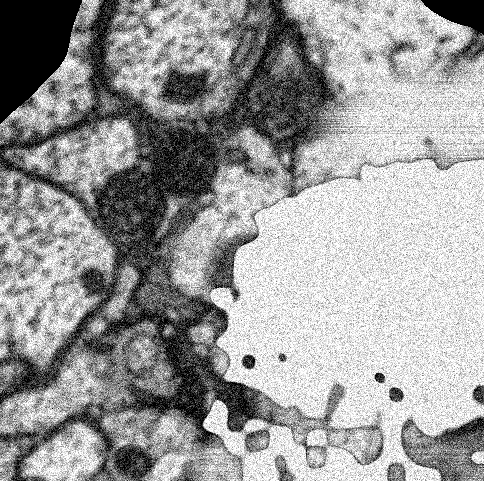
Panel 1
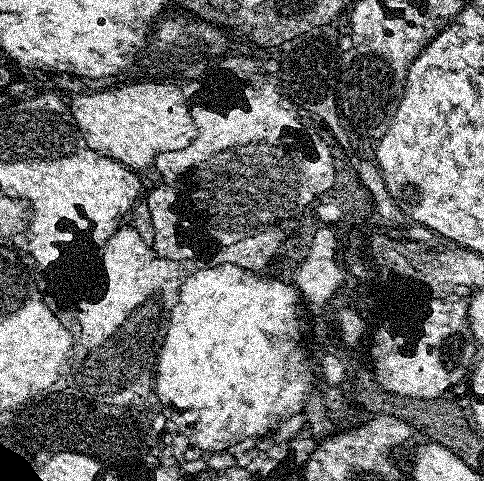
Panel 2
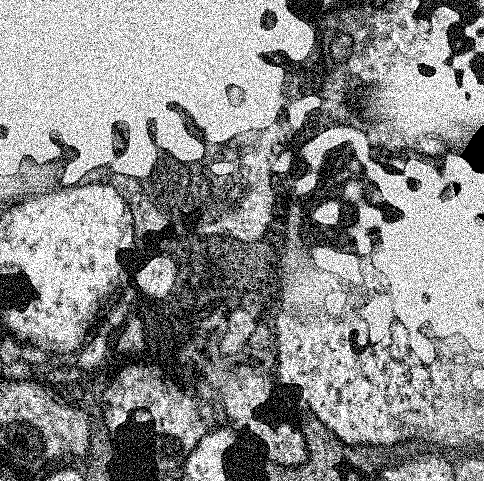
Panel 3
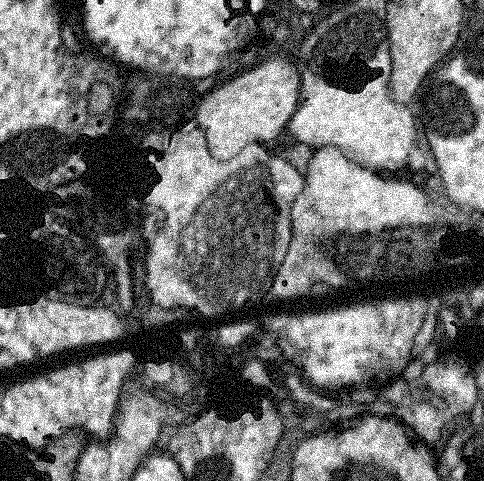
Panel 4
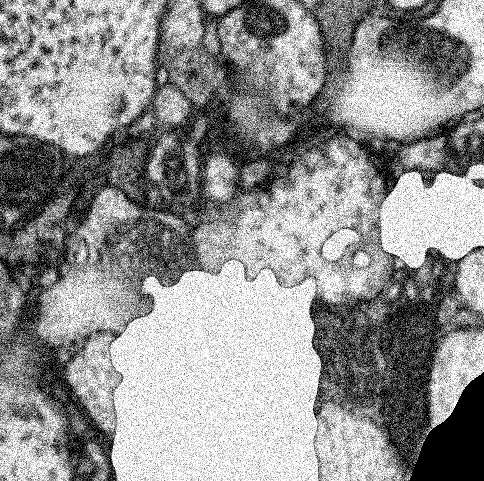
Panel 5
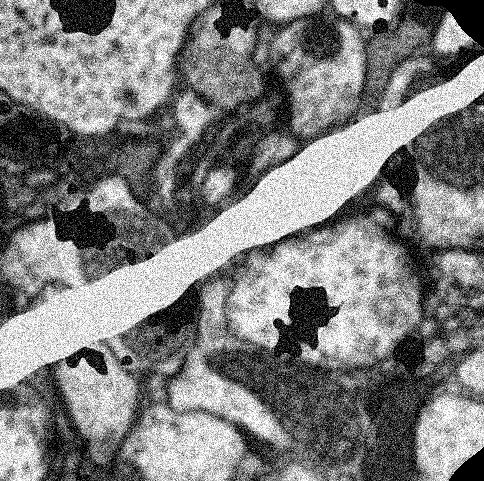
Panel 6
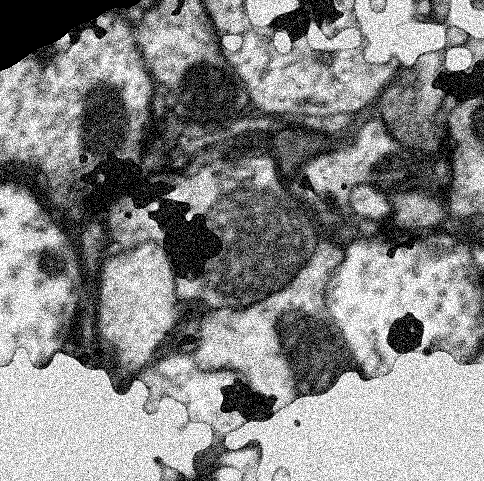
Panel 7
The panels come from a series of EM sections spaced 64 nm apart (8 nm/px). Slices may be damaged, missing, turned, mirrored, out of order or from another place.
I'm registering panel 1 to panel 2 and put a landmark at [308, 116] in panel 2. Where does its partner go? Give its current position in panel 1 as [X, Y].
[187, 210]

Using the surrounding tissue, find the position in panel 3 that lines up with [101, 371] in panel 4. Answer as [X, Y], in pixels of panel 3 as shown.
[300, 359]

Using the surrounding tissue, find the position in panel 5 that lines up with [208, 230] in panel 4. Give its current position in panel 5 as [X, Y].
[123, 272]

